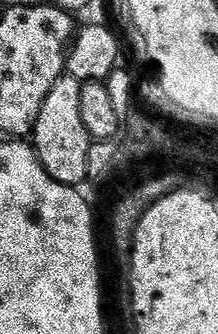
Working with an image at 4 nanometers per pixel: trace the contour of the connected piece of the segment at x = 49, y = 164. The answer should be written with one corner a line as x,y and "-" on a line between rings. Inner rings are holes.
68,74
59,78
55,86
51,86
51,94
43,102
43,110
39,110
39,118
31,133
31,143
37,152
39,162
55,178
55,182
81,186
90,179
88,174
88,150
91,143
87,134
87,126
83,126
83,118
79,110
79,94
82,81

